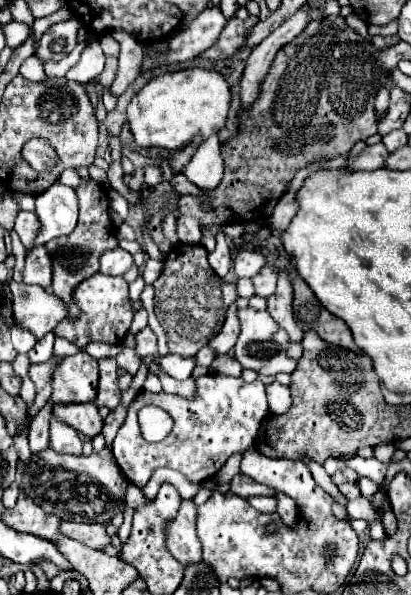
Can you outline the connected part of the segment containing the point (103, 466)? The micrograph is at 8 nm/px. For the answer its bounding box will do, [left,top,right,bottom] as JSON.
[20,448,128,524]

